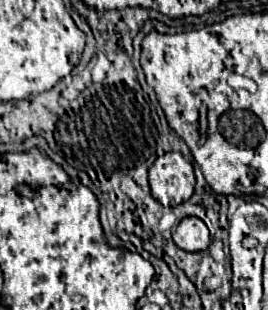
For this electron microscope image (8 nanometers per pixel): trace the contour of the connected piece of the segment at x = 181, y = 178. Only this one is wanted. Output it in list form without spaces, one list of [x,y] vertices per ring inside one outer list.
[[[168,151],[148,169],[152,197],[164,207],[176,207],[188,201],[194,193],[194,171],[182,153]]]

